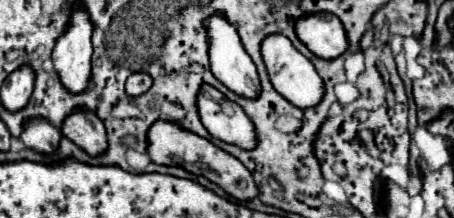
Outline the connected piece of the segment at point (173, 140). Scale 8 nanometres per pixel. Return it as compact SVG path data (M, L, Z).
M156 120L150 128L148 128L148 146L146 152L150 156L150 160L154 164L164 164L164 166L180 166L190 174L196 176L204 176L210 182L218 184L222 190L226 190L230 196L234 196L236 200L250 200L256 198L256 184L252 180L252 174L244 168L244 164L240 160L236 160L234 156L230 156L228 152L220 150L218 146L214 146L210 140L182 128L176 122L170 120Z

